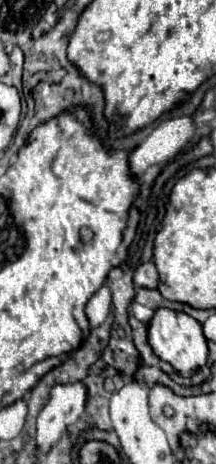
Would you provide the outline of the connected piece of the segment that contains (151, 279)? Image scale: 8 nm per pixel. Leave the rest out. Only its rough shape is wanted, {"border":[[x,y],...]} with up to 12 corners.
{"border":[[152,261],[142,263],[134,283],[146,289],[158,285],[158,271]]}

